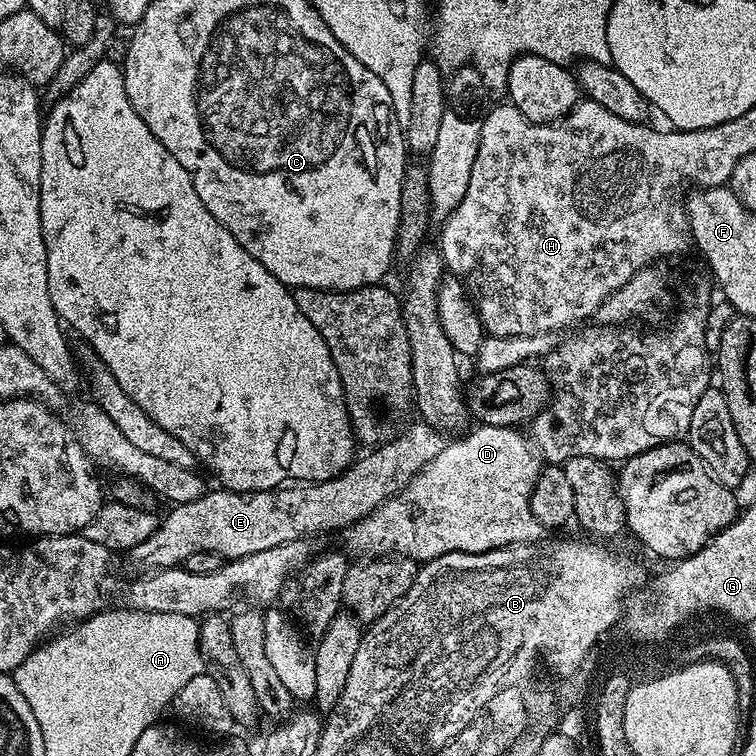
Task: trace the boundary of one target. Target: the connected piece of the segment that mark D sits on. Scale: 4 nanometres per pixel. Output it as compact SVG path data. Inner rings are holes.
M480 424L474 428L453 439L456 440L453 444L452 441L445 443L442 454L427 464L398 495L379 504L357 524L350 525L346 529L347 551L360 552L356 554L364 558L398 555L427 562L451 552L488 552L492 548L529 544L541 539L546 530L530 510L530 494L536 485L542 460L534 451L529 437L525 433L523 436L519 427Z

